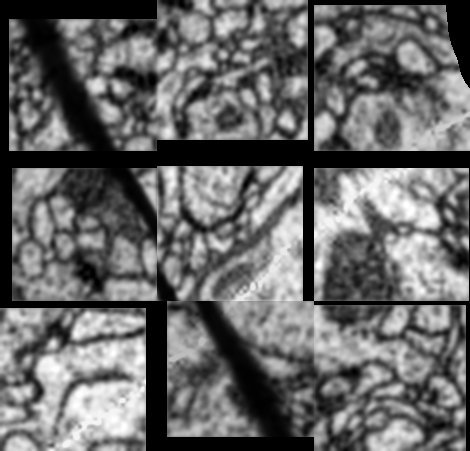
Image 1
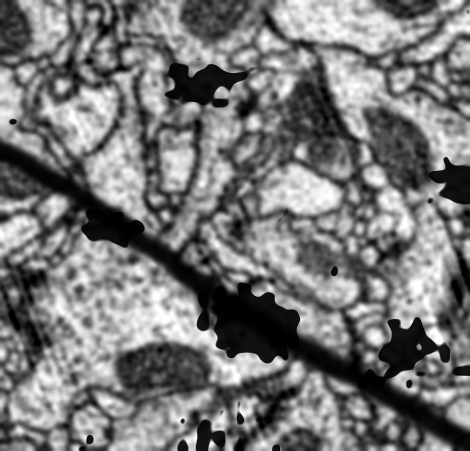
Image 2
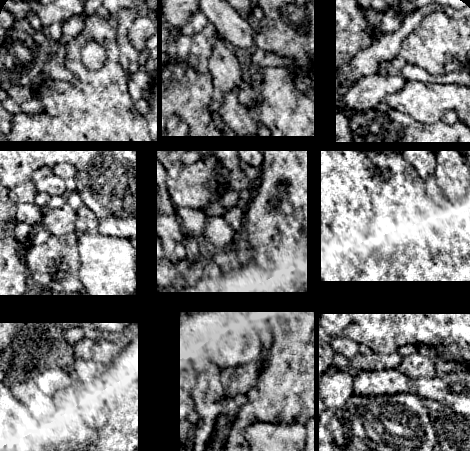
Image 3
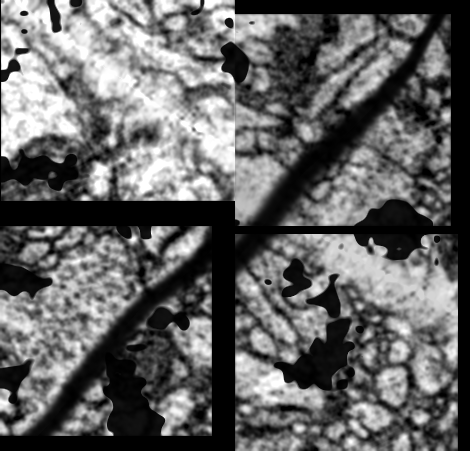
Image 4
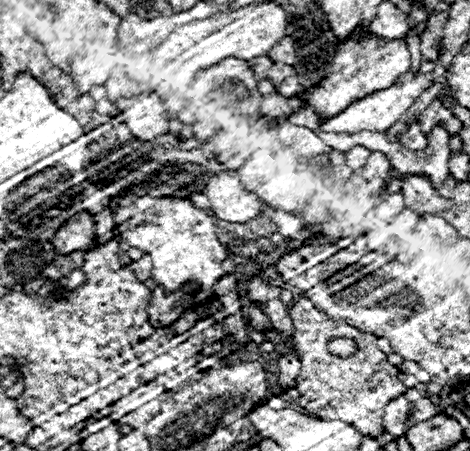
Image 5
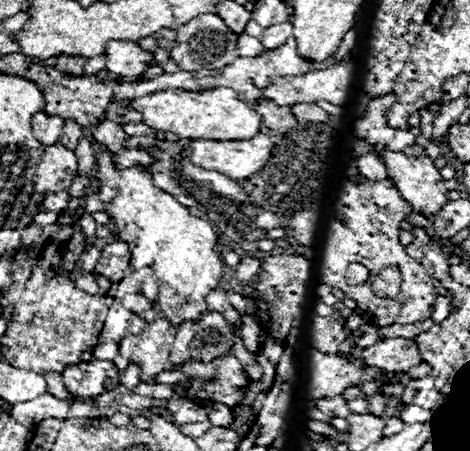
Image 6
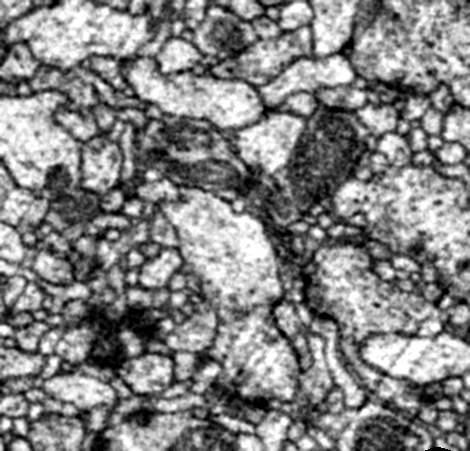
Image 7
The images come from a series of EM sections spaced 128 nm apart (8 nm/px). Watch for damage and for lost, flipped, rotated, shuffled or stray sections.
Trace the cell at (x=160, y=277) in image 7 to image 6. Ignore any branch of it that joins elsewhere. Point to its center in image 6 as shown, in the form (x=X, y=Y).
(x=113, y=264)

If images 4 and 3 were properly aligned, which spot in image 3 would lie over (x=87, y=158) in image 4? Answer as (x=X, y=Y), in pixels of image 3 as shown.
(x=328, y=415)

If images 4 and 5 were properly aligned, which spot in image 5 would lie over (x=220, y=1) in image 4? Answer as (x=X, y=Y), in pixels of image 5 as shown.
(x=236, y=46)

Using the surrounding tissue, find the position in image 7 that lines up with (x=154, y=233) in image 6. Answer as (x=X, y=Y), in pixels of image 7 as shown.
(x=201, y=227)

